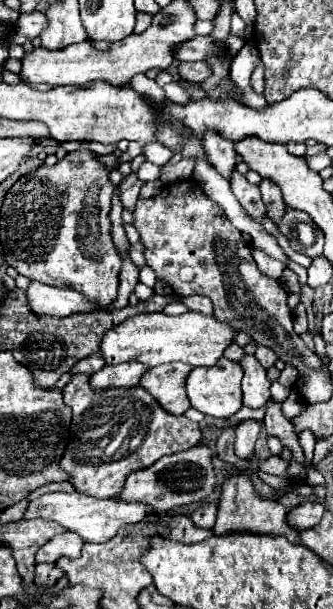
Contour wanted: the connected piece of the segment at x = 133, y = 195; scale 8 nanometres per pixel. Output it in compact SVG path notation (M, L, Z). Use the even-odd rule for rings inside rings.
M138 180L132 187L124 191L121 195L121 202L123 207L130 212L134 212L136 203L138 201L141 187L144 185L144 181Z

